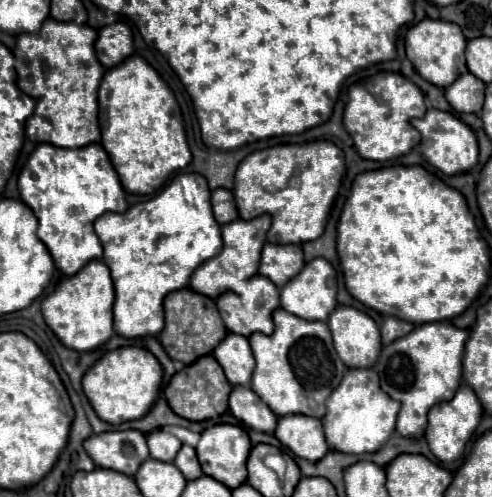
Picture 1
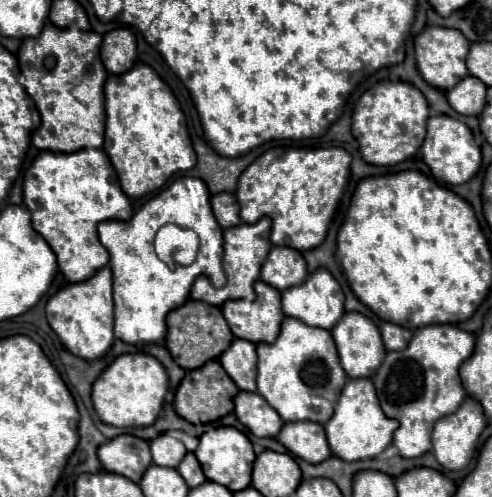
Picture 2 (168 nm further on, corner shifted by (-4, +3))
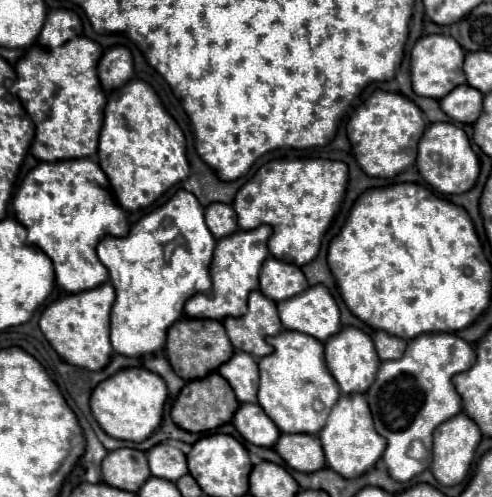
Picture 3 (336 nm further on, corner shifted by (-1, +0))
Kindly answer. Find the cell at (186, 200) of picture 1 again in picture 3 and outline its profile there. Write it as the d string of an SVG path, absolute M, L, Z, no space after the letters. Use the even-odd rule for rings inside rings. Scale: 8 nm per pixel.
M179 188L165 204L133 224L127 236L105 236L99 242L97 254L109 270L109 280L116 294L110 317L110 341L115 352L125 356L145 356L163 350L167 328L181 318L185 300L193 294L211 290L209 266L215 238L203 216L203 206L195 194ZM177 236L187 240L187 248L177 248L165 268L163 246Z

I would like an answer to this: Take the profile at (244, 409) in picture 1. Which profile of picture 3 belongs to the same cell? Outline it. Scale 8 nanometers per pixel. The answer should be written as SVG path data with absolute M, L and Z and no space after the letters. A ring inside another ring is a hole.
M241 404L239 412L233 416L233 426L247 442L267 448L273 448L281 434L259 404Z

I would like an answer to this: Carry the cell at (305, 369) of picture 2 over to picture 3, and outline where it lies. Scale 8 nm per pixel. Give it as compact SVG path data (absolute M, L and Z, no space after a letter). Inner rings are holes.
M283 330L279 336L275 336L275 340L271 340L271 346L273 354L259 360L261 382L257 396L261 408L281 432L317 434L327 422L327 416L341 394L339 384L335 384L335 378L331 372L327 372L323 360L323 344L303 332Z

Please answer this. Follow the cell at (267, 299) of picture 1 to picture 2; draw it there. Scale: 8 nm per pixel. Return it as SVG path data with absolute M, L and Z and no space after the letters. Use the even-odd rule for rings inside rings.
M256 281L256 299L252 303L226 301L222 313L238 339L250 343L274 343L280 333L280 323L284 319L280 307L280 293L270 289L264 281Z

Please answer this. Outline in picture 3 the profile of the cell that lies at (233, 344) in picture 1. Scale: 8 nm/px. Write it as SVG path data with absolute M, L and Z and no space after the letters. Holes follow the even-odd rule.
M235 352L227 364L221 364L217 370L233 388L239 402L257 402L259 388L259 370L257 360L247 356L247 352Z

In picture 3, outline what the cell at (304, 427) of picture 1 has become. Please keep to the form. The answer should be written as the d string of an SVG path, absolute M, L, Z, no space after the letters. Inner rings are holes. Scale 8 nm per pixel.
M281 434L275 450L287 466L299 472L317 472L325 466L323 448L315 434Z

